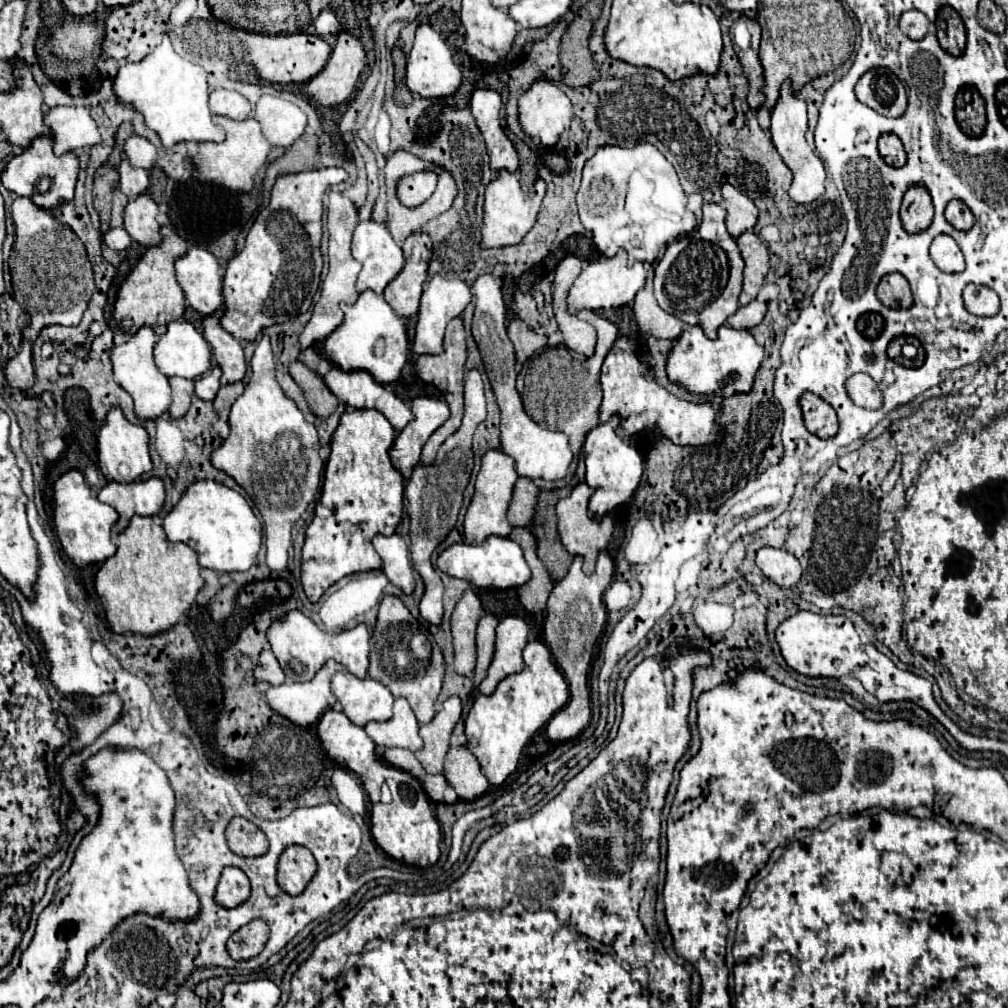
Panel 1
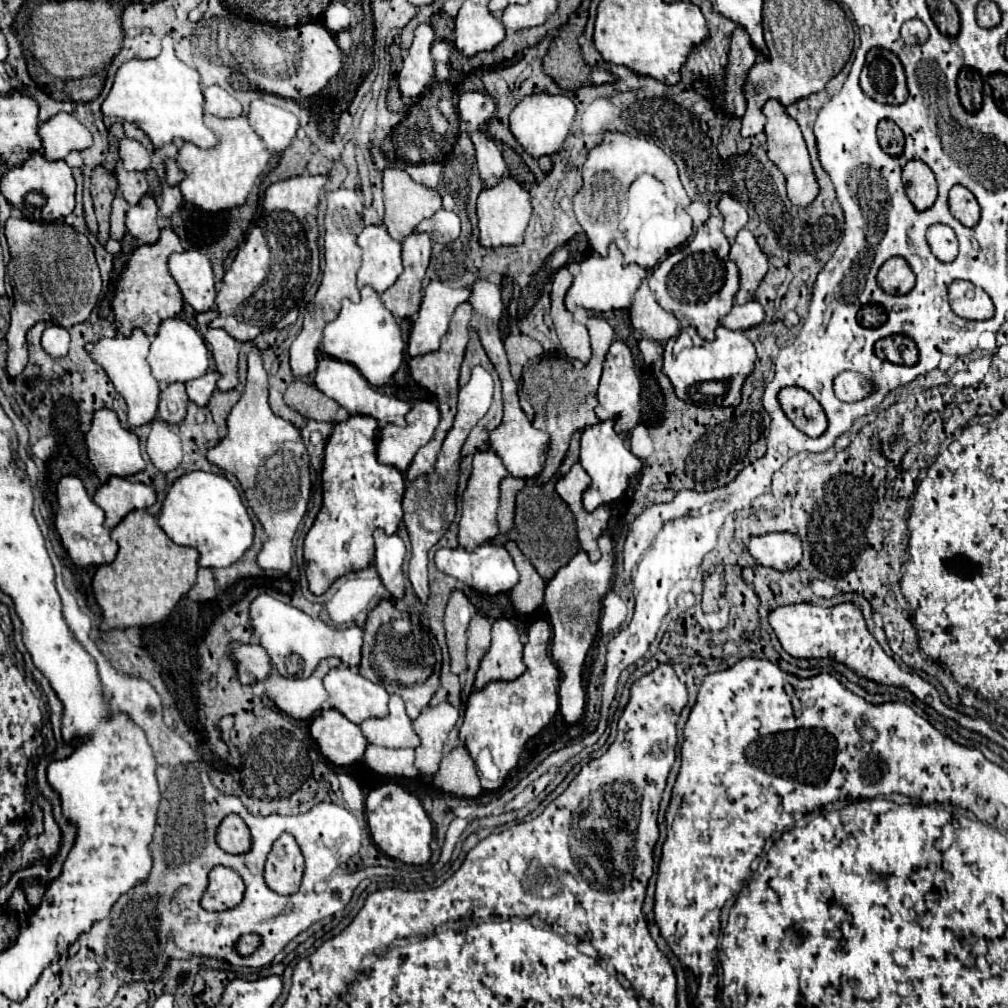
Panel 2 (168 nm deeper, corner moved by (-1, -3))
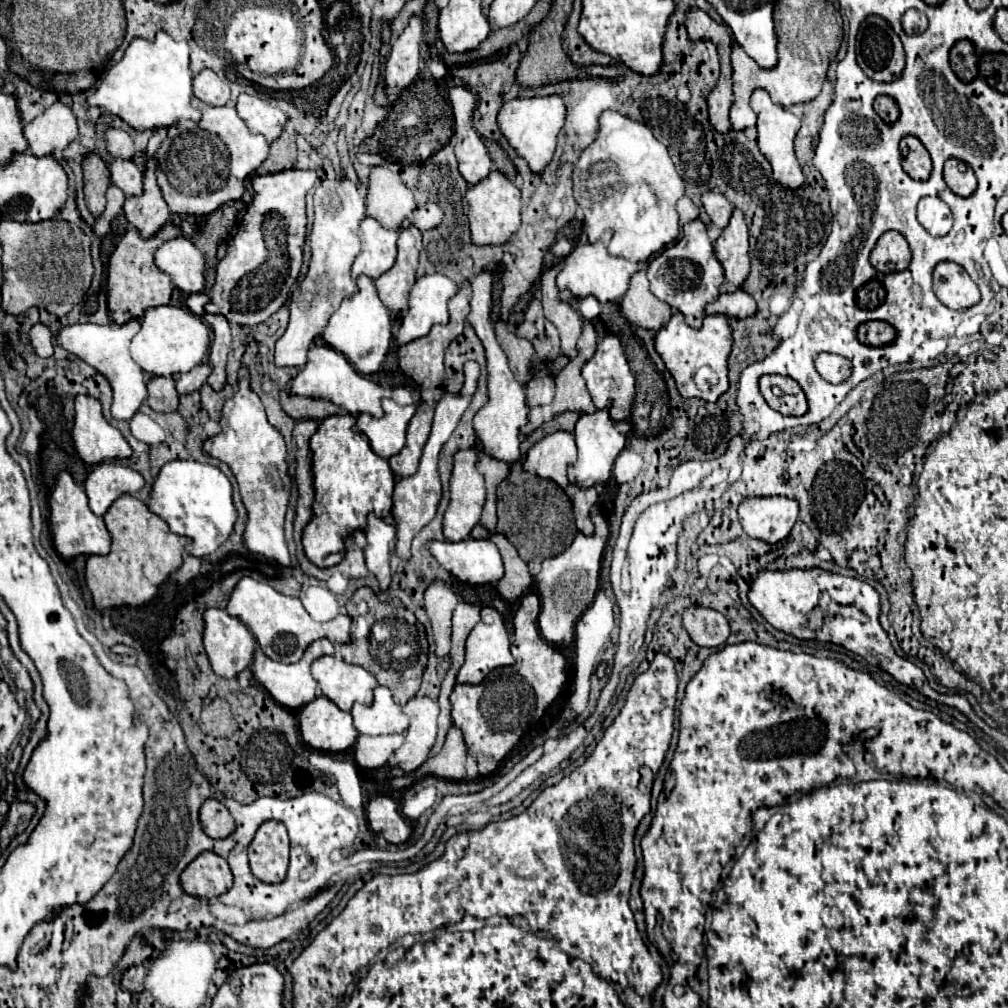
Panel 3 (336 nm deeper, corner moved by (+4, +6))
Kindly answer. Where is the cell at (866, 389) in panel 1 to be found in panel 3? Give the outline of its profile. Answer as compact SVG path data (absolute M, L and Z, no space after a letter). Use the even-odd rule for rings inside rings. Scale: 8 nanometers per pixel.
M816 354L814 366L816 372L832 384L840 384L852 374L852 364L838 354Z

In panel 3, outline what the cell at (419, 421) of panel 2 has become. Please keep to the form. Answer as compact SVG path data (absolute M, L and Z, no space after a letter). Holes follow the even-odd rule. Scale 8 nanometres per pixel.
M388 398L382 402L384 416L382 418L372 418L368 414L358 414L356 416L356 432L362 432L368 436L372 450L380 458L390 458L398 454L404 444L406 444L406 426L410 418L416 412L416 406L400 406Z

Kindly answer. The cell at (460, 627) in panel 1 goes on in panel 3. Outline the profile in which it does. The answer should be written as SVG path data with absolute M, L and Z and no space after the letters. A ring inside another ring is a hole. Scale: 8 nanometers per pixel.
M434 580L426 592L426 614L432 624L432 634L436 642L436 656L446 658L450 654L450 634L452 634L452 610L460 602L456 594L440 580Z

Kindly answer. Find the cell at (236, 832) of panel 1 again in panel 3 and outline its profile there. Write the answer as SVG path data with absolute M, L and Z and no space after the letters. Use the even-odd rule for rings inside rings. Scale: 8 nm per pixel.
M214 798L200 806L200 824L210 838L226 838L234 832L234 818L228 808Z

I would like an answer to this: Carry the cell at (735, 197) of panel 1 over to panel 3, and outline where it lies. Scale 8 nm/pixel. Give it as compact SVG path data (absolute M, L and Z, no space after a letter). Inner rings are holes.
M706 192L702 196L702 206L706 210L706 214L710 216L712 224L716 228L726 228L728 226L728 220L732 216L732 210L734 206L726 200L724 194L714 194L714 192Z

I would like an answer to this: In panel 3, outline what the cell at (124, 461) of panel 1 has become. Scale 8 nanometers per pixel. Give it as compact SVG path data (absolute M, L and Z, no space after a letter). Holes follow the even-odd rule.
M84 394L76 396L74 402L74 428L72 440L78 456L88 464L100 464L102 460L128 458L132 454L130 444L124 440L120 430L110 426L102 416L102 406L96 398Z

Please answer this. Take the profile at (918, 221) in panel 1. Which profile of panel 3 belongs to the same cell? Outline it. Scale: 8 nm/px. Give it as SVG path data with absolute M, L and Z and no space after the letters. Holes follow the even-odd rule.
M904 136L900 148L906 148L906 154L902 158L902 168L914 180L926 180L932 172L932 160L924 144L916 136Z

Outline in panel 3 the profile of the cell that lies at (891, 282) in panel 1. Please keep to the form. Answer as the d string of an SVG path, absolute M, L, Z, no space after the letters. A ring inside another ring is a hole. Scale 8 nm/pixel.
M896 230L884 232L870 252L870 264L882 274L906 270L910 258L910 246L906 238Z

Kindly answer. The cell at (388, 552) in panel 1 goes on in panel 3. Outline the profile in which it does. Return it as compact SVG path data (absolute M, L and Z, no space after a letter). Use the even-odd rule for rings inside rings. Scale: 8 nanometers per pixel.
M368 514L368 524L364 534L366 534L366 546L364 546L366 568L376 576L380 590L384 592L392 580L390 548L396 540L396 526L392 515L380 519L374 514Z

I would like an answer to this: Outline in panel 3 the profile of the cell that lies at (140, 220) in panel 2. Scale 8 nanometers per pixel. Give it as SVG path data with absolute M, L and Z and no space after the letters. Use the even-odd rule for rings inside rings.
M154 158L146 164L144 174L144 194L140 198L132 196L124 204L124 214L130 224L140 230L142 238L152 238L170 218L170 210L162 200L160 188L156 184L156 164Z

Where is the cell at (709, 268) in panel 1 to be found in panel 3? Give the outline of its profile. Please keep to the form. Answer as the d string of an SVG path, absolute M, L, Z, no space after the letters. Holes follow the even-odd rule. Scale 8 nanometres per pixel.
M694 220L682 228L682 238L666 248L660 256L656 256L648 266L650 290L654 292L654 296L662 302L668 302L672 310L682 312L686 324L692 328L702 326L704 306L718 298L718 288L724 280L724 270L712 252L714 244L706 234L706 226L700 220Z

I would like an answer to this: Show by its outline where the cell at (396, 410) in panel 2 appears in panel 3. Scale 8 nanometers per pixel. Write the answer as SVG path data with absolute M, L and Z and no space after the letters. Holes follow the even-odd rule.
M312 346L308 350L308 362L300 368L300 372L290 380L290 390L292 396L306 396L306 398L322 398L330 400L332 404L344 408L348 414L358 416L358 414L370 414L374 418L380 418L384 414L380 400L382 398L392 398L398 404L412 404L412 394L406 388L382 388L380 384L368 380L366 376L358 374L352 364L346 360L344 354L330 346Z

